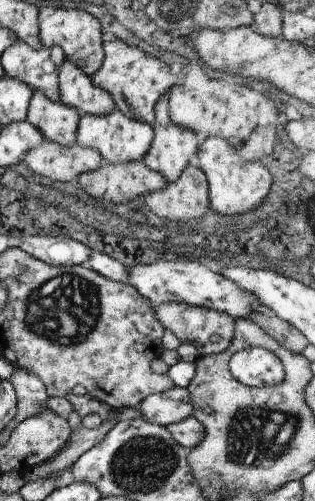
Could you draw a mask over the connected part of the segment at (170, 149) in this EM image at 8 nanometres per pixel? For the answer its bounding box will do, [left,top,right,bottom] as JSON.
[142,92,201,184]

